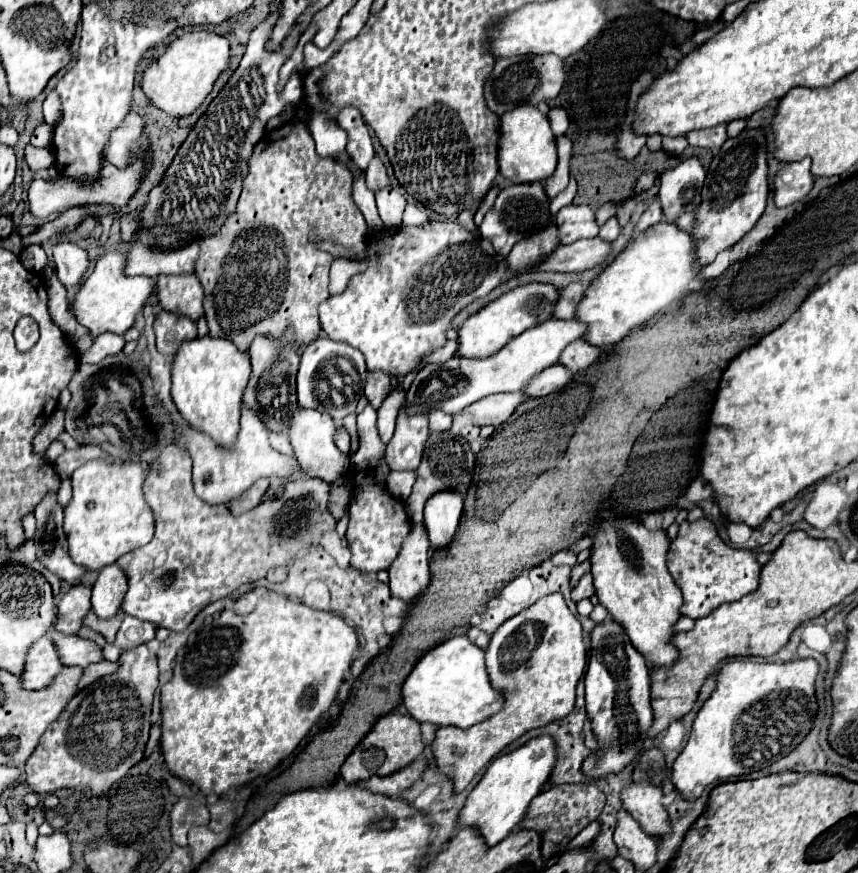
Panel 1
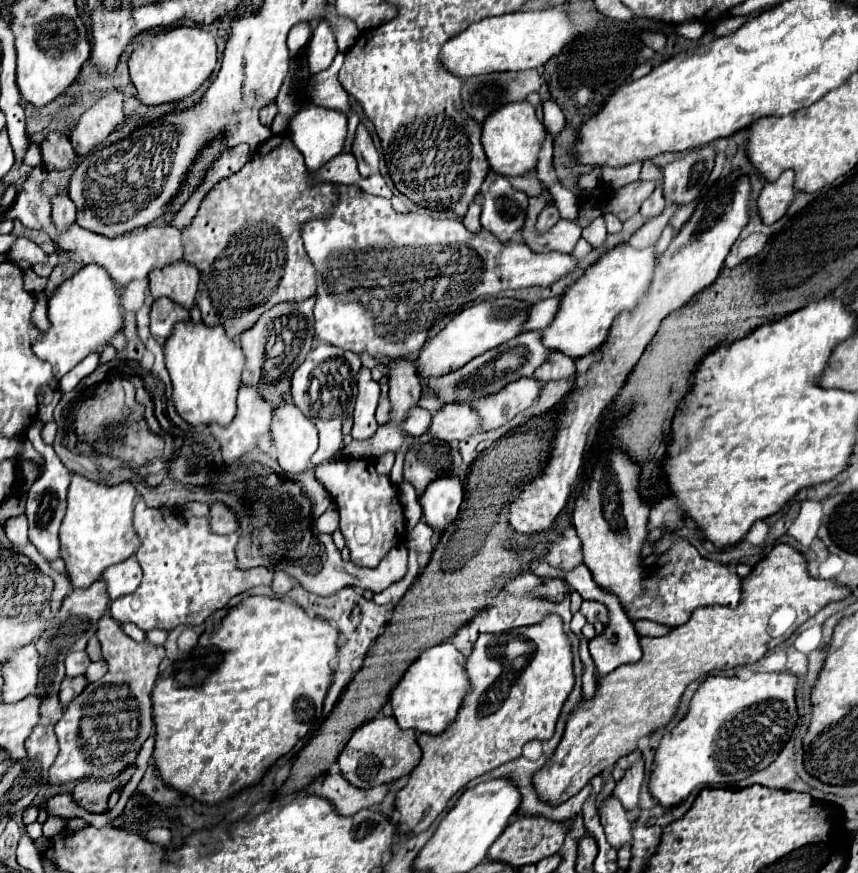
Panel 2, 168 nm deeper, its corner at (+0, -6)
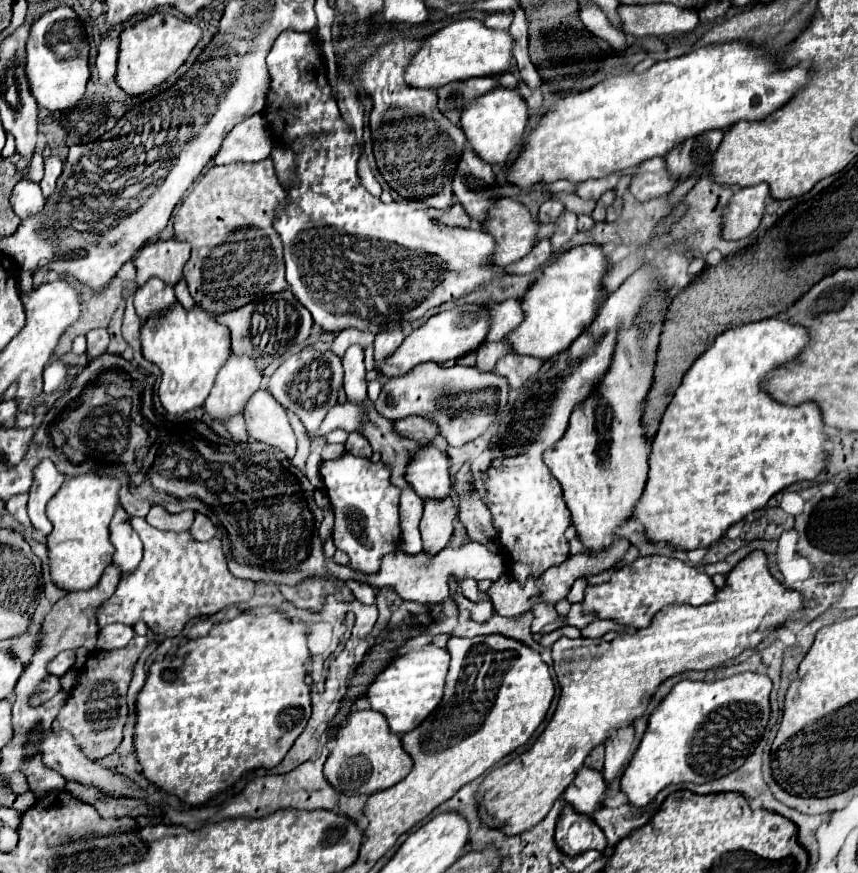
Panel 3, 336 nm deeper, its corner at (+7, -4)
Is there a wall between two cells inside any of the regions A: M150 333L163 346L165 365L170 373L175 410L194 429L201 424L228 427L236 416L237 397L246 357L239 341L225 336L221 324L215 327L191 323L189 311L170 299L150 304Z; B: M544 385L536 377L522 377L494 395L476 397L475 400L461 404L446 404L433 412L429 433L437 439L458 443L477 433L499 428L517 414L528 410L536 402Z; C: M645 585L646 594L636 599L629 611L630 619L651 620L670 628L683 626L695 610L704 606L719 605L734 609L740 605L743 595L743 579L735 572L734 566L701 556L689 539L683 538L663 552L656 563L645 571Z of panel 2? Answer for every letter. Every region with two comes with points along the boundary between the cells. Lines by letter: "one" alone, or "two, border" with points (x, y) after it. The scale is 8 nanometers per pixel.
A: two, border (190, 323), (179, 323), (172, 330), (163, 347)
B: two, border (467, 402), (479, 414), (482, 420), (480, 427), (482, 431)
C: one

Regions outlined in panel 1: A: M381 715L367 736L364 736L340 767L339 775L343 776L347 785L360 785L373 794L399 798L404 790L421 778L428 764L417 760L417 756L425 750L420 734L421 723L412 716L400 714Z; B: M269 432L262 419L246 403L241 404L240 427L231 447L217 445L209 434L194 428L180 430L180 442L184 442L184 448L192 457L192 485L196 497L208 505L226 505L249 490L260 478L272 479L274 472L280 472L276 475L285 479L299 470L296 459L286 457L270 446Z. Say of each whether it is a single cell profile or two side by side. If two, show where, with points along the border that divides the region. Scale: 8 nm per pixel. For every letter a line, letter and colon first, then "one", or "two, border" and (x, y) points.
A: two, border (416, 760), (386, 776), (372, 776), (366, 780), (360, 780), (357, 784)
B: one

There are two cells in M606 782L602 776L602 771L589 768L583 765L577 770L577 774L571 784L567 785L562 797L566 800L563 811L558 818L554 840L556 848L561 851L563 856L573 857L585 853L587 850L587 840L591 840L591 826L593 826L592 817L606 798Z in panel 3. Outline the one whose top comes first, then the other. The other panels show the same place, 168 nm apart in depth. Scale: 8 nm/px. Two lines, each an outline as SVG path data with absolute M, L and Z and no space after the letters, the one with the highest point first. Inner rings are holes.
M583 765L571 784L567 785L562 797L575 811L593 817L606 798L606 782L602 771Z
M565 803L558 818L554 840L556 848L563 856L573 857L585 853L587 840L591 840L592 817L575 811L573 806Z

